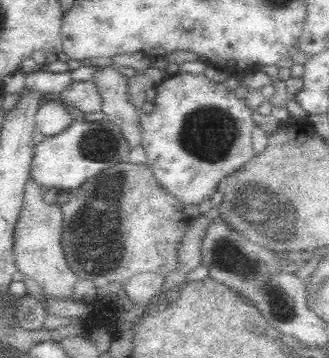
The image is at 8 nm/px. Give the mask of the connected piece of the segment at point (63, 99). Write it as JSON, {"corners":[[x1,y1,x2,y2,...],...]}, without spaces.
{"corners":[[90,80,78,81,70,84,60,93,58,100,66,107,74,107,84,114,101,112,102,100,98,89]]}

